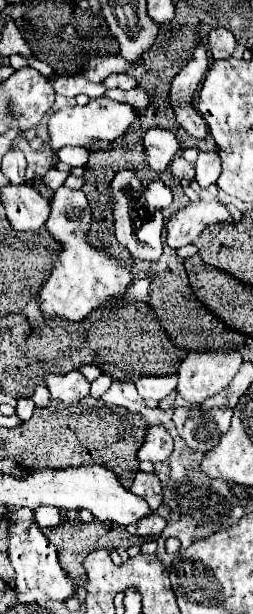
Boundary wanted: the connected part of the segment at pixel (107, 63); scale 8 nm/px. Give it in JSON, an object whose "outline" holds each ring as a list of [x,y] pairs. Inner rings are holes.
{"outline":[[[106,55],[106,57],[96,57],[84,67],[84,77],[90,81],[104,81],[112,73],[122,73],[130,63],[124,61],[120,55]]]}

